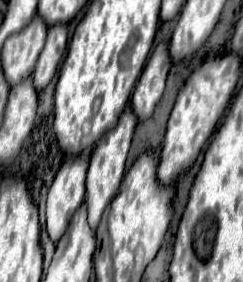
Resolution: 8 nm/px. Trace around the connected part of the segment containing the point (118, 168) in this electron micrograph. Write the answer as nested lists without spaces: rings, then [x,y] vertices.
[[[126,107],[126,113],[122,113],[118,125],[110,133],[106,133],[106,137],[102,137],[102,141],[98,141],[98,149],[94,149],[94,153],[90,155],[90,167],[88,167],[88,179],[86,179],[86,207],[88,207],[88,221],[90,221],[90,227],[94,231],[100,225],[100,219],[102,219],[106,205],[112,201],[112,197],[116,195],[116,191],[122,183],[136,123],[138,121],[136,121],[132,109]]]

